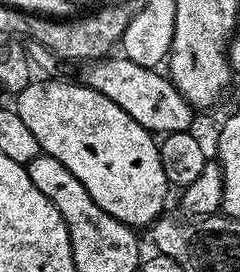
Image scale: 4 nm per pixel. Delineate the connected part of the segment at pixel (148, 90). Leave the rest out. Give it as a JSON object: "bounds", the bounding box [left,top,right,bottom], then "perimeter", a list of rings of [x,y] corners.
{"bounds":[83,56,193,135],"perimeter":[[[124,56],[115,57],[98,59],[88,65],[91,67],[83,78],[84,85],[109,96],[119,108],[123,108],[133,120],[151,133],[166,135],[192,129],[193,108],[164,73],[161,75],[156,69],[139,66]]]}

